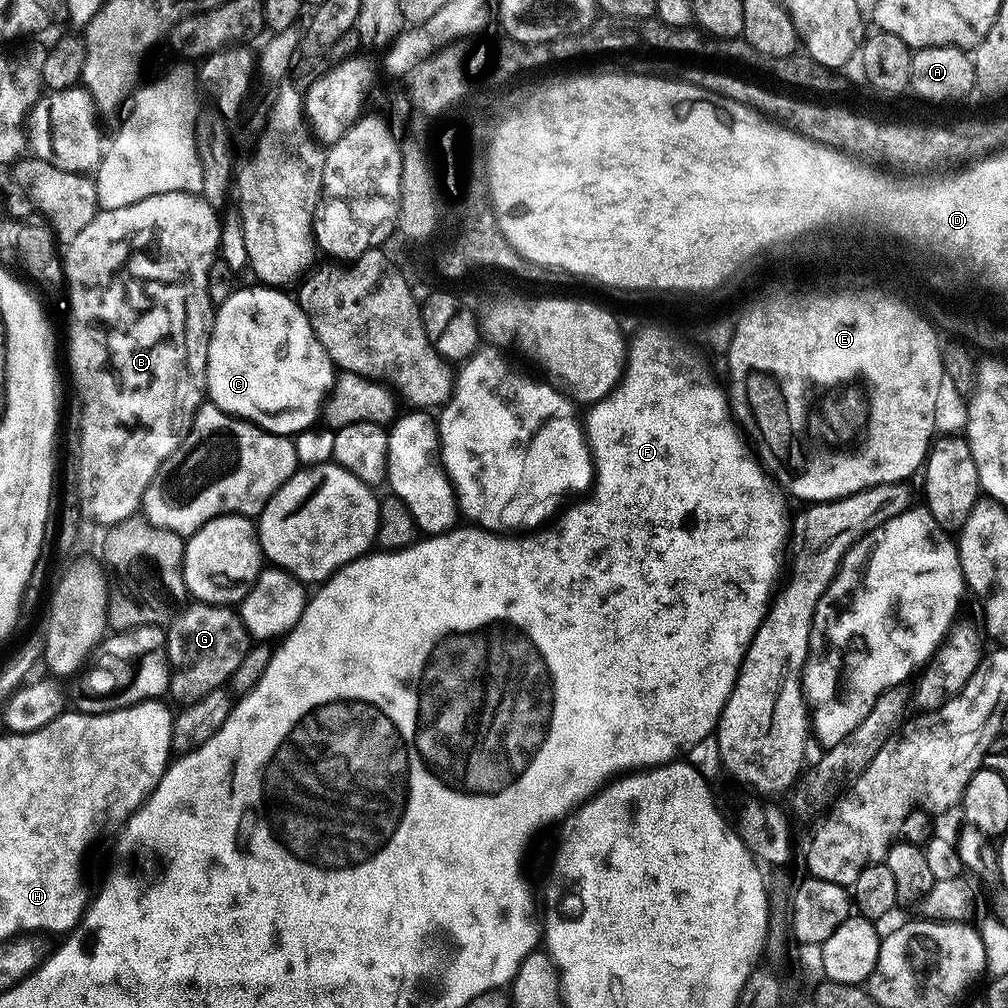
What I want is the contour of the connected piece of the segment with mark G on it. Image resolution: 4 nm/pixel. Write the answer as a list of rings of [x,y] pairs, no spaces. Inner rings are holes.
[[[189,603],[183,611],[172,617],[166,628],[166,635],[170,669],[167,695],[173,696],[180,706],[198,702],[198,698],[206,698],[206,694],[224,688],[228,679],[234,674],[234,670],[238,670],[242,658],[246,658],[250,647],[250,637],[246,626],[240,620],[239,611],[222,604]]]

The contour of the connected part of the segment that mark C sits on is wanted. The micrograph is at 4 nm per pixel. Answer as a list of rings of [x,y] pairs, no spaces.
[[[264,286],[259,289],[260,297],[253,302],[252,308],[244,308],[244,304],[239,298],[233,298],[222,302],[215,309],[212,317],[212,333],[208,335],[208,357],[206,358],[206,396],[211,403],[217,404],[223,412],[230,413],[231,416],[239,416],[241,420],[251,420],[259,428],[264,428],[268,432],[273,432],[279,436],[295,437],[297,432],[313,427],[321,415],[324,399],[328,396],[329,389],[332,388],[334,379],[334,365],[332,359],[326,354],[322,342],[315,340],[316,332],[312,329],[312,324],[308,321],[308,316],[301,310],[299,303],[287,296],[287,291],[276,286]]]

